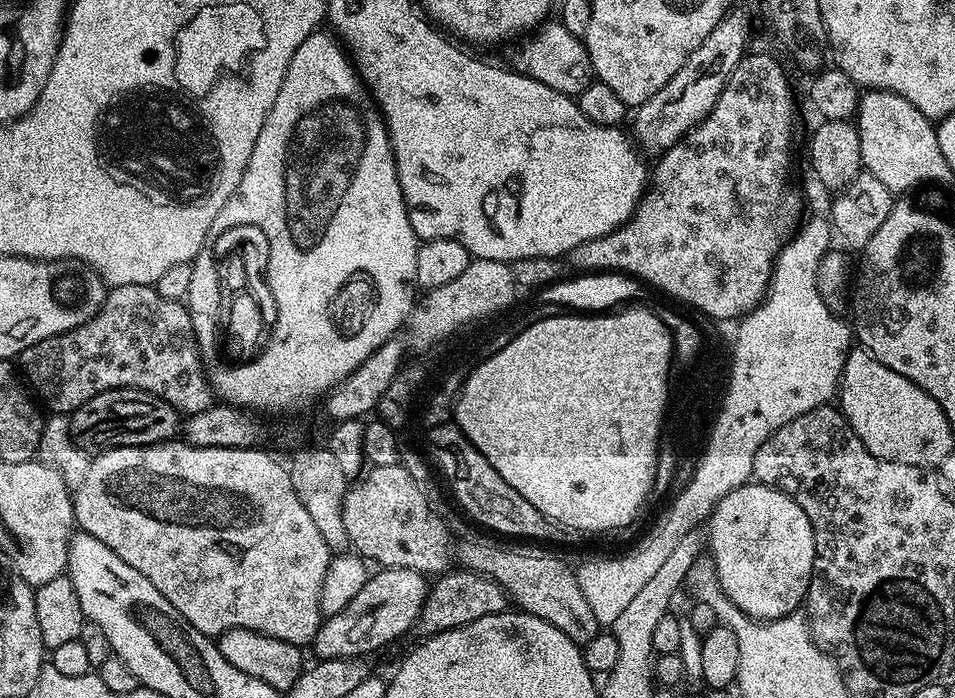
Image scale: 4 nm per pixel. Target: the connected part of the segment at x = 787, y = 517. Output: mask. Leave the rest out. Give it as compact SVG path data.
M749 482L730 490L716 504L710 517L710 552L716 563L715 579L720 581L720 589L732 599L753 620L781 620L783 616L791 616L796 608L805 603L808 587L812 581L812 571L816 561L816 543L810 518L806 518L806 510L769 484Z

